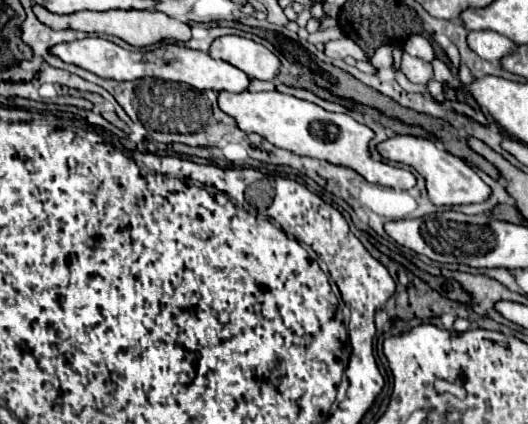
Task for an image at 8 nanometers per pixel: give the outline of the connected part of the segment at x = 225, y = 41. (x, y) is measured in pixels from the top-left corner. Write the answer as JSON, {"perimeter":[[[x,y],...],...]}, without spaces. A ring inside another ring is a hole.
{"perimeter":[[[226,35],[213,40],[209,54],[211,58],[233,64],[249,78],[257,80],[273,80],[279,70],[279,60],[269,48],[243,36]]]}

